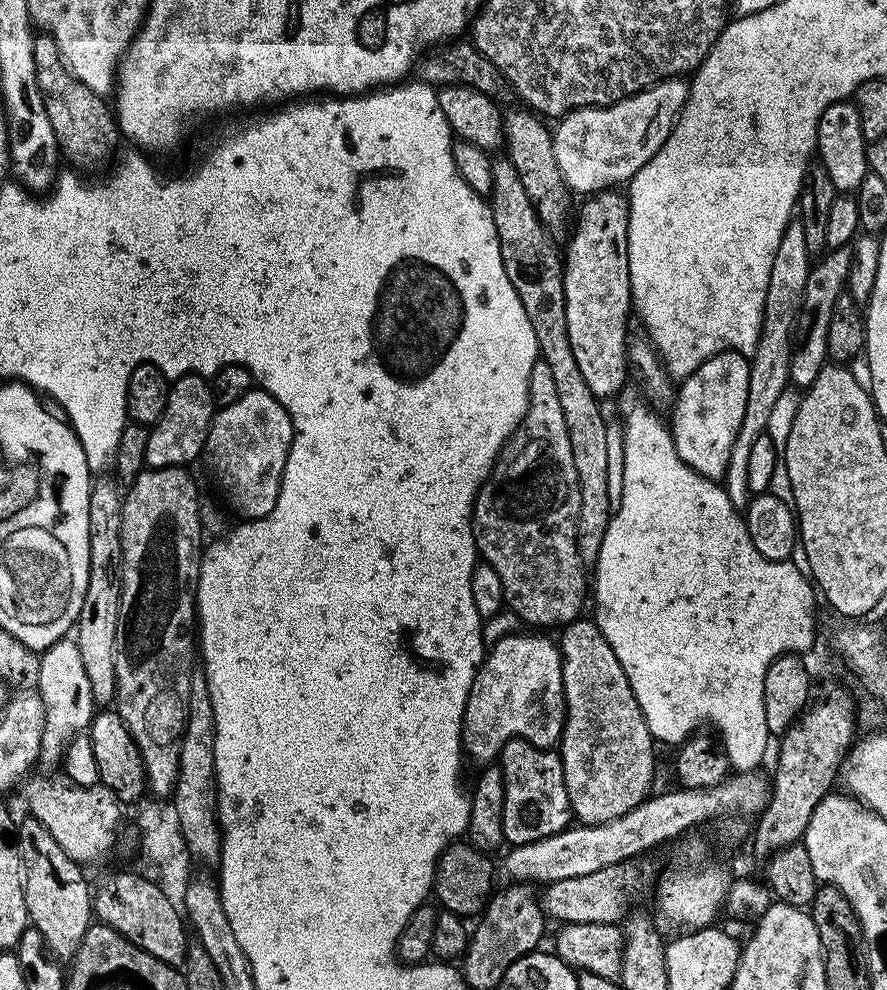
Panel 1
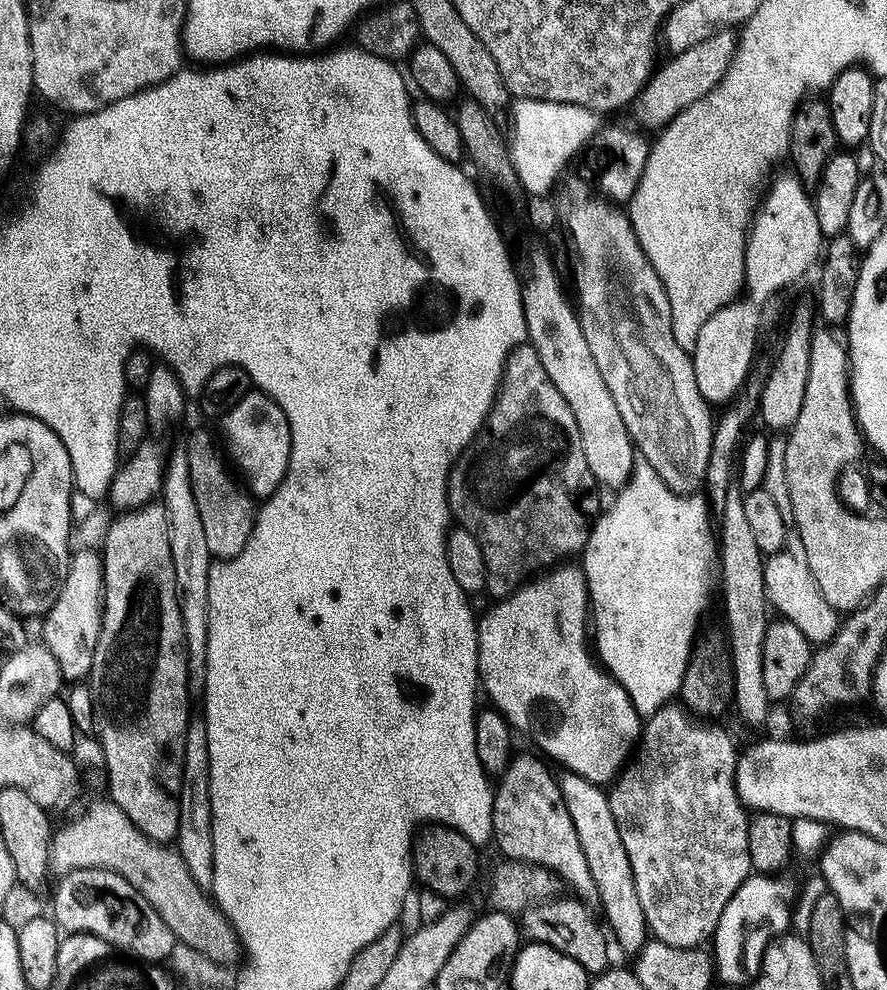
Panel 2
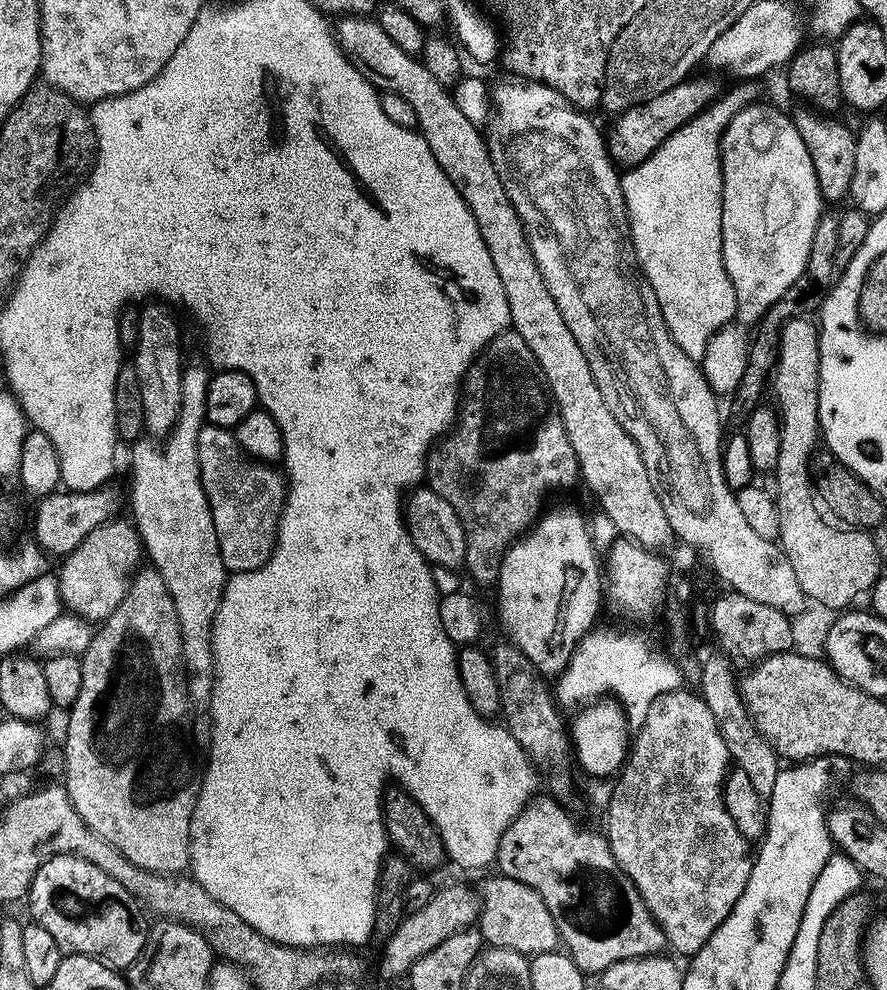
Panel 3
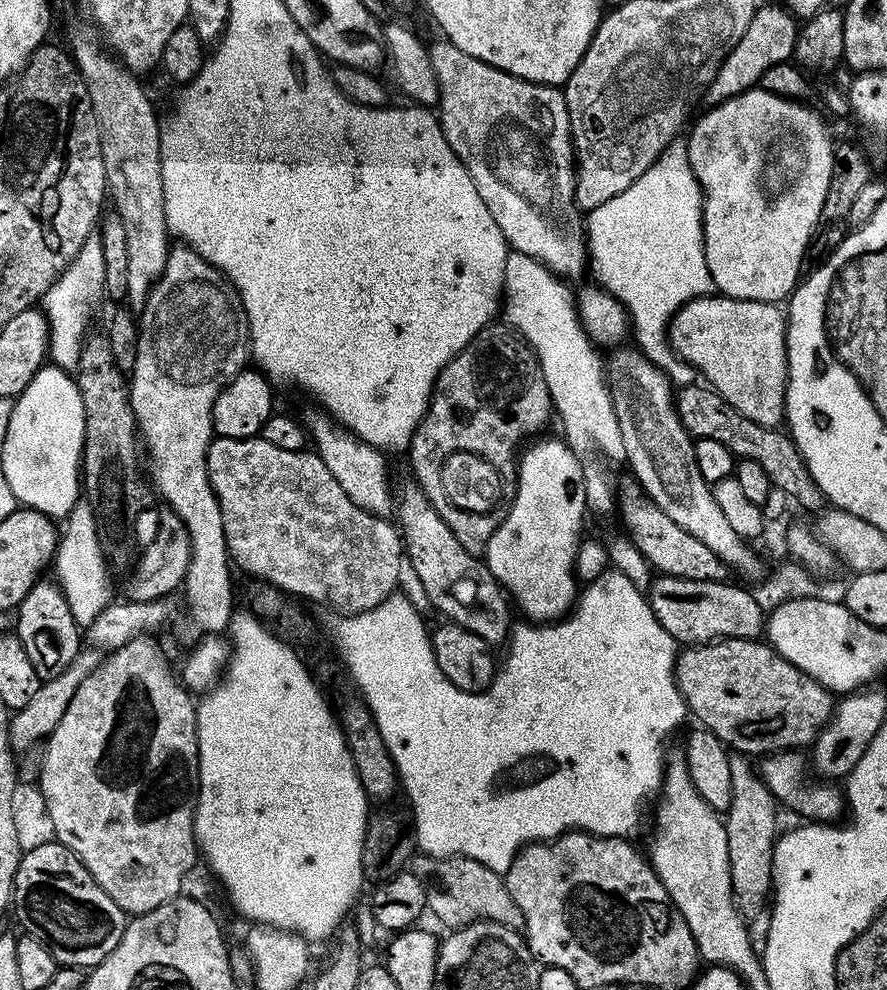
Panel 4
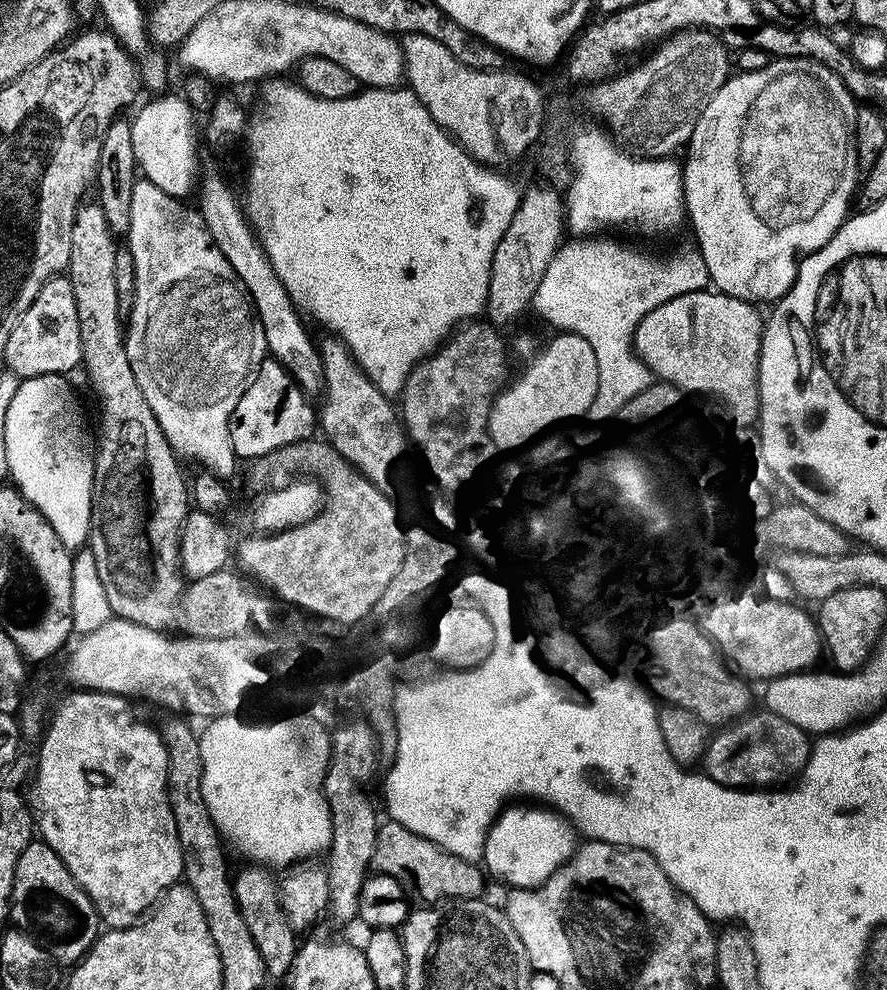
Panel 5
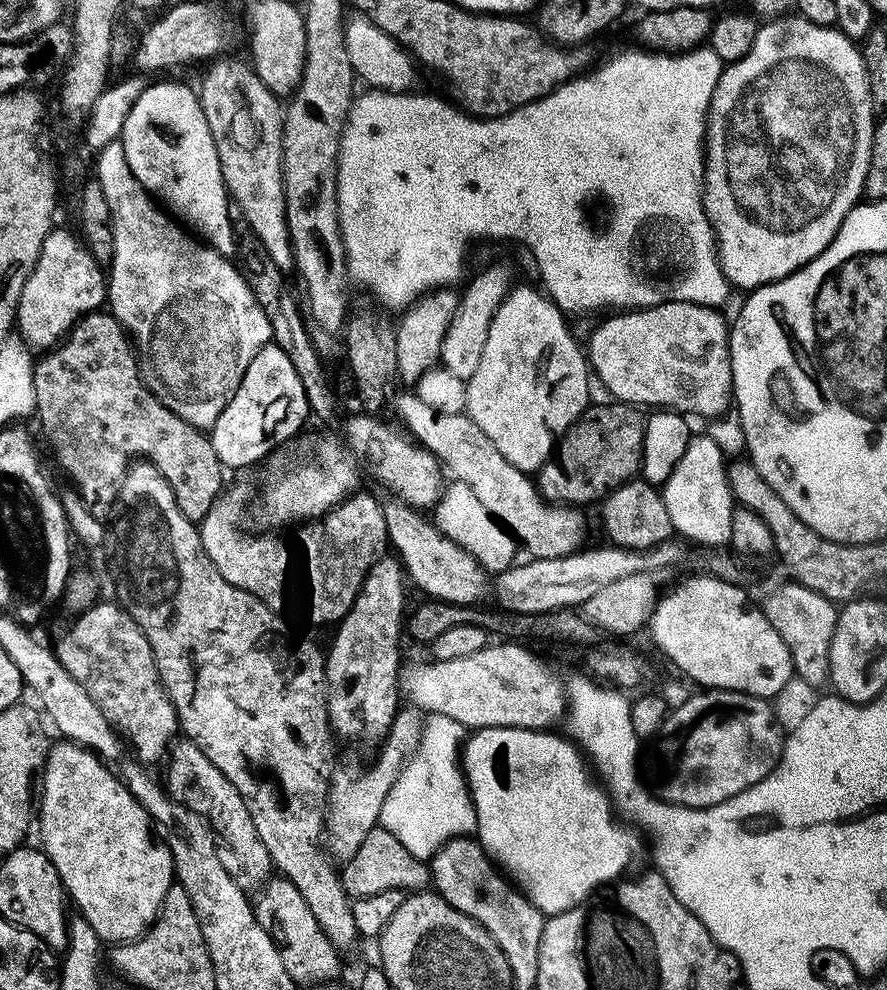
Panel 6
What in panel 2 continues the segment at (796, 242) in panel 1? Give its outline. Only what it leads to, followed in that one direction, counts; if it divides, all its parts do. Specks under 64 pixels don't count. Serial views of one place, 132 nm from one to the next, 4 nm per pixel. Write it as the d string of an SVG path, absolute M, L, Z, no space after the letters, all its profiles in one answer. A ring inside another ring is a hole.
M732 487L726 494L726 502L718 518L718 580L724 584L724 612L728 618L726 639L732 654L732 676L736 679L734 689L734 712L737 712L748 724L764 724L768 720L768 687L764 681L764 631L770 623L770 605L764 589L765 557L758 550L758 541L746 522L746 506L739 487Z

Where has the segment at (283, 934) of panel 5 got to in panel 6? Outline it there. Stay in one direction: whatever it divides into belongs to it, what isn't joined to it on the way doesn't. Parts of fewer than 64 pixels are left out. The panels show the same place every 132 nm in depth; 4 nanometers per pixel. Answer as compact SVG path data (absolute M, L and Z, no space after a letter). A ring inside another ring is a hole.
M180 738L173 743L167 757L168 784L166 791L173 800L186 802L187 807L197 812L212 832L216 840L218 862L226 869L226 874L234 878L238 887L245 890L259 890L268 883L274 869L270 850L258 838L258 830L254 826L254 818L250 818L250 810L246 810L246 802L242 802L242 794L234 790L234 784L198 750L193 740Z

